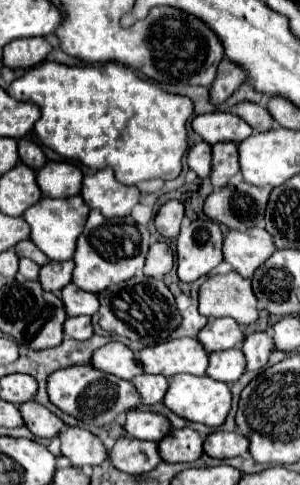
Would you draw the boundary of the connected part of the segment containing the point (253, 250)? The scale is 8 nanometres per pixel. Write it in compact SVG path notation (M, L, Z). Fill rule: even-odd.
M247 228L243 232L231 230L223 242L225 262L233 266L243 278L251 278L253 272L275 252L275 242L265 228Z

